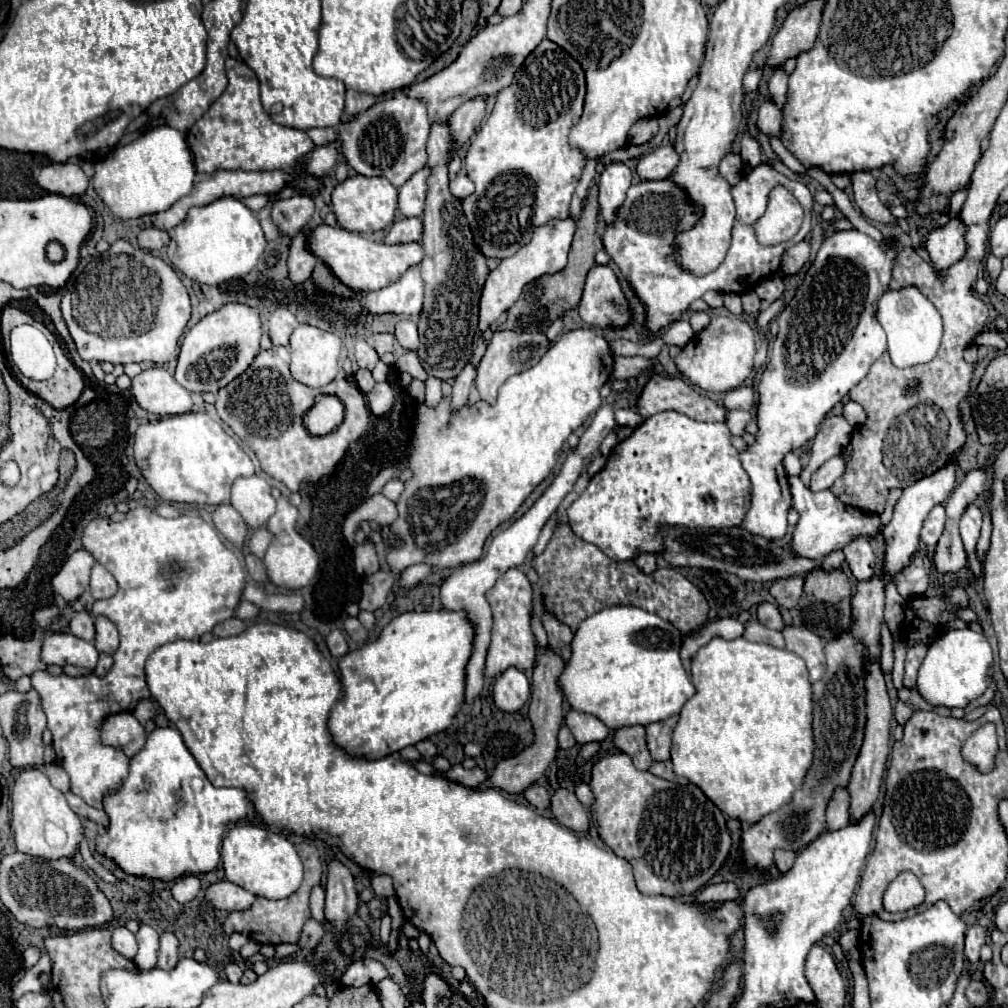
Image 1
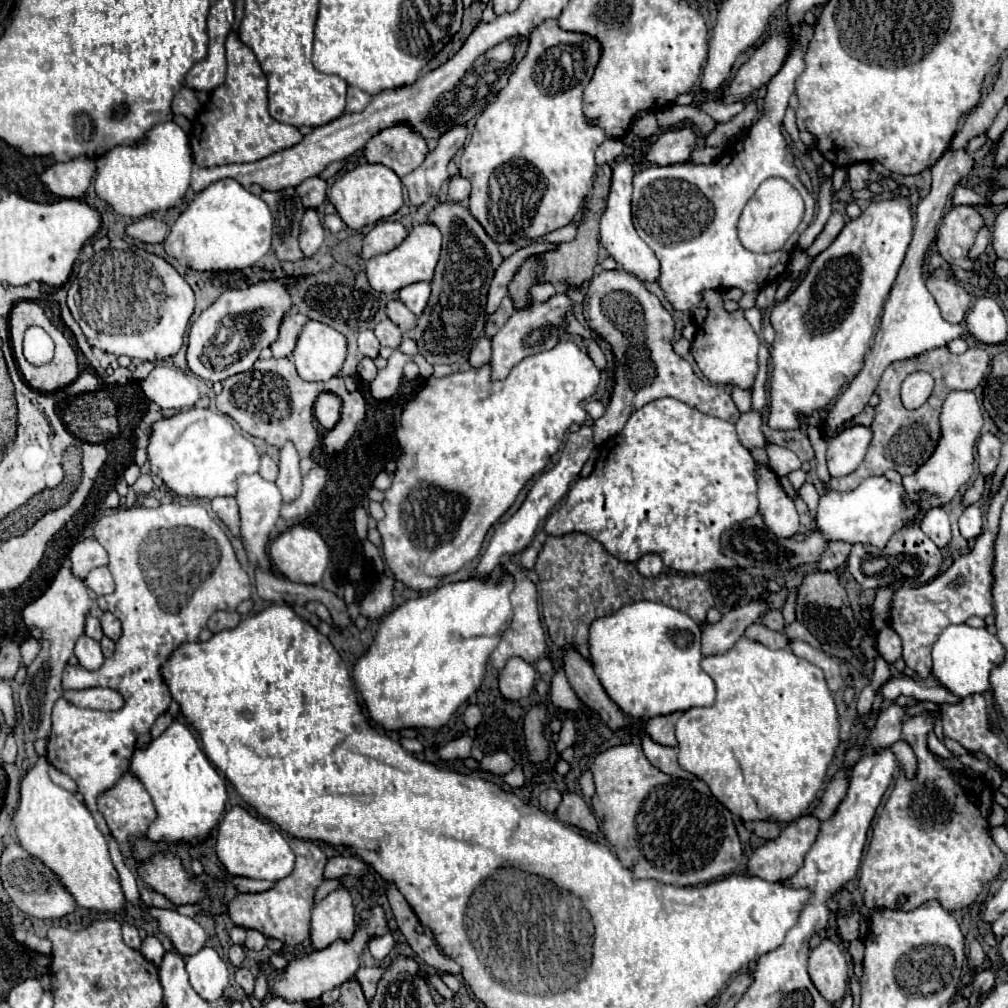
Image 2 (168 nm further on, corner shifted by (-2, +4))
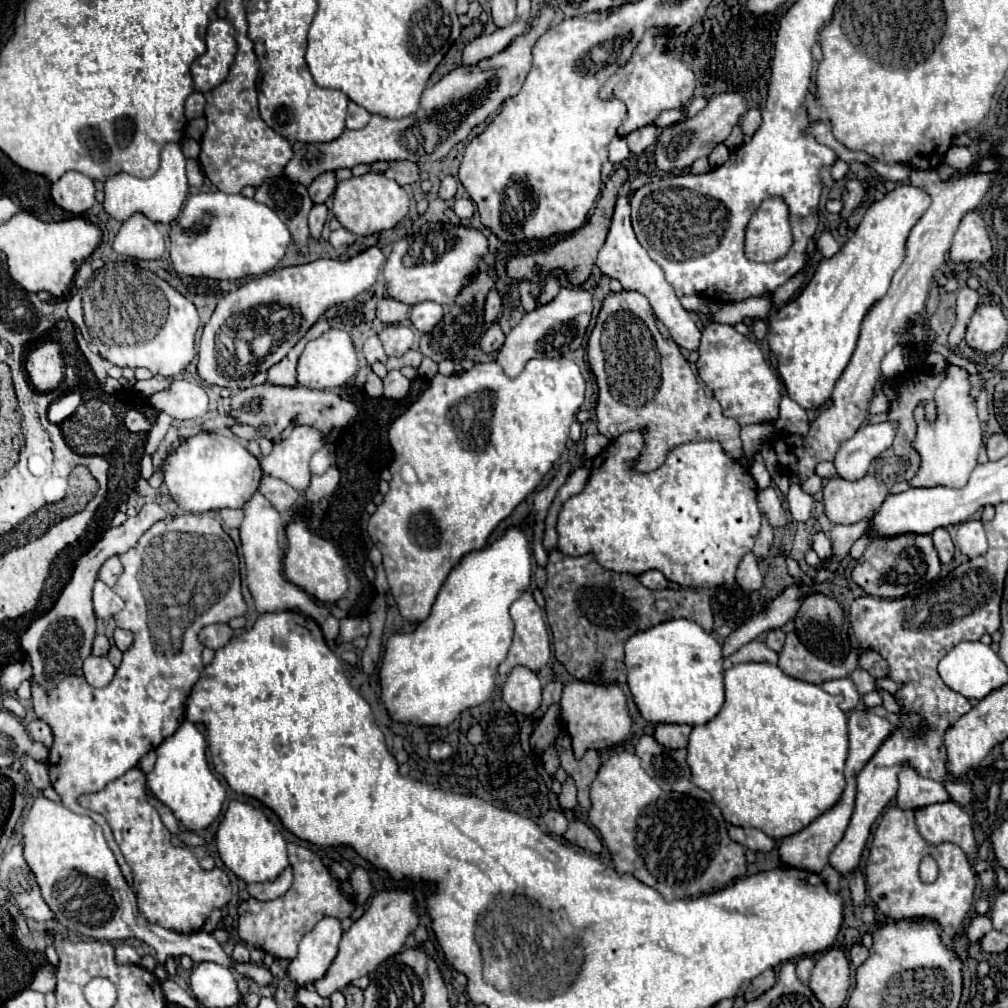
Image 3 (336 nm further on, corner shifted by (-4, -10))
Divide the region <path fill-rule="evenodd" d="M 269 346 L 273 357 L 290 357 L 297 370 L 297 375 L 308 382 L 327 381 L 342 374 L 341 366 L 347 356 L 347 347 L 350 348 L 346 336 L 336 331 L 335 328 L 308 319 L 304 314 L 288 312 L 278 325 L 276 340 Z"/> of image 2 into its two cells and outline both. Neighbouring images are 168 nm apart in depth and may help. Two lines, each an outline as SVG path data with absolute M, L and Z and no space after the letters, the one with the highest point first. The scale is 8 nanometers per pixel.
M285 313L284 318L278 325L277 338L269 345L273 357L292 357L300 330L303 329L307 319L304 314Z
M307 319L303 329L300 330L291 357L297 370L297 375L302 380L308 380L308 382L322 382L342 374L341 366L343 366L345 356L347 356L347 347L350 348L350 345L346 336L343 336L341 332L327 326L327 324Z

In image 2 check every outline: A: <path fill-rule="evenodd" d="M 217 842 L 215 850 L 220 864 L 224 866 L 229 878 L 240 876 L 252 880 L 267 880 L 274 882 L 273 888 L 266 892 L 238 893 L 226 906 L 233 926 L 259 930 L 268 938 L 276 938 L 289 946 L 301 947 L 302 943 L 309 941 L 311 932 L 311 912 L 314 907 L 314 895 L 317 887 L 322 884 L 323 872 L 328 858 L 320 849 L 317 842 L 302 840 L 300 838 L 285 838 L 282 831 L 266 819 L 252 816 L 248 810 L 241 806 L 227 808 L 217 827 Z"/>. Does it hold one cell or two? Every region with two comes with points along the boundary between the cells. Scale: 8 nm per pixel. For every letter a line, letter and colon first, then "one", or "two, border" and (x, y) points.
A: two, border (289, 838), (287, 840), (295, 857), (294, 867), (288, 875), (274, 883)

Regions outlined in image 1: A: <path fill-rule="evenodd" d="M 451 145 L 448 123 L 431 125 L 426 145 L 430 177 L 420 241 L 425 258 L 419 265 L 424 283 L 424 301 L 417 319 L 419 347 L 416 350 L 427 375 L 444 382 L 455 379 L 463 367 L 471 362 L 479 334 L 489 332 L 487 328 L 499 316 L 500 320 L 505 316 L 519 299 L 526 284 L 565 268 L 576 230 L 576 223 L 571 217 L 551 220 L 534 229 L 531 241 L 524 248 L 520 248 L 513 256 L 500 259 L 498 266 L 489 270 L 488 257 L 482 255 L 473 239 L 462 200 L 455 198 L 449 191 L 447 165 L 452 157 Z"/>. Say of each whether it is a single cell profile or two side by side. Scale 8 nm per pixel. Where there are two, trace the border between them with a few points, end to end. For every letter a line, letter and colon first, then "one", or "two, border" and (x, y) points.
A: two, border (490, 270), (481, 289), (477, 309), (477, 330), (479, 333)

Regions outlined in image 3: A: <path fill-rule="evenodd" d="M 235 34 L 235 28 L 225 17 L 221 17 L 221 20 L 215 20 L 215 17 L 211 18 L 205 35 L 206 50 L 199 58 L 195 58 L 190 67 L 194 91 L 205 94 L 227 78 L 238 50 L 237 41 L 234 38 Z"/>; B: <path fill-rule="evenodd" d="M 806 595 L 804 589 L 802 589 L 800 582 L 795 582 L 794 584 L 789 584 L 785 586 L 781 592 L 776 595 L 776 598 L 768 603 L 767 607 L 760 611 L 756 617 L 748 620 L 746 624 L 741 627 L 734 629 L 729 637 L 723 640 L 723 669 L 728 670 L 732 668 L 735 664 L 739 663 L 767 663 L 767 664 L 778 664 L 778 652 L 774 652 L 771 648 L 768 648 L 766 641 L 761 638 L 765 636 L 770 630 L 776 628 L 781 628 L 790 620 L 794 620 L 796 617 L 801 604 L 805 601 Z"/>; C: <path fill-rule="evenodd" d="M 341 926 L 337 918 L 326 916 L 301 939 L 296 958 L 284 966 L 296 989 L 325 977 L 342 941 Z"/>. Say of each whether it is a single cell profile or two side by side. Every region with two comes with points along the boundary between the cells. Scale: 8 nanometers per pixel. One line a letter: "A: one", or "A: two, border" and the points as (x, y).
A: one
B: two, border (760, 638), (748, 641), (724, 657)
C: one

